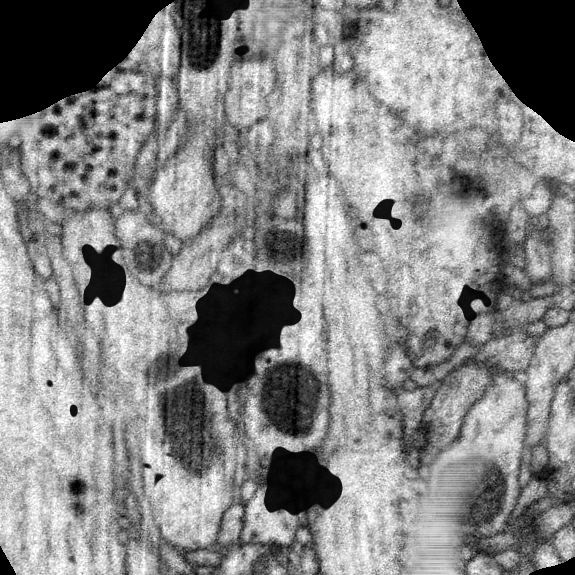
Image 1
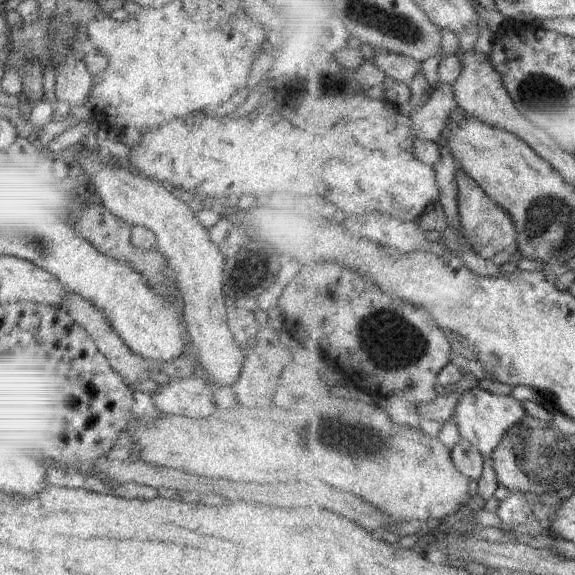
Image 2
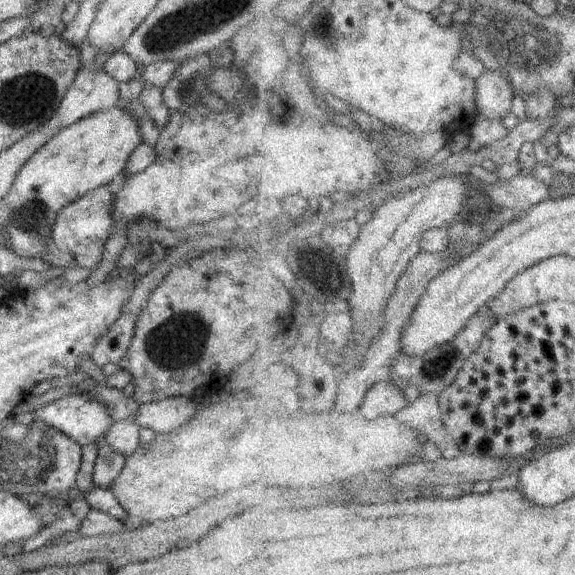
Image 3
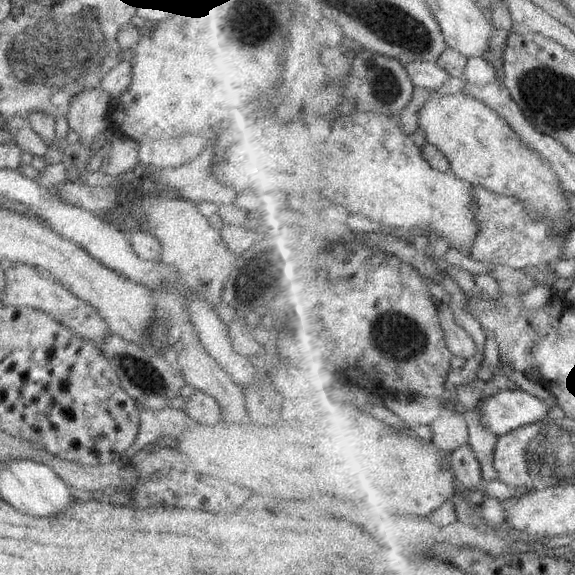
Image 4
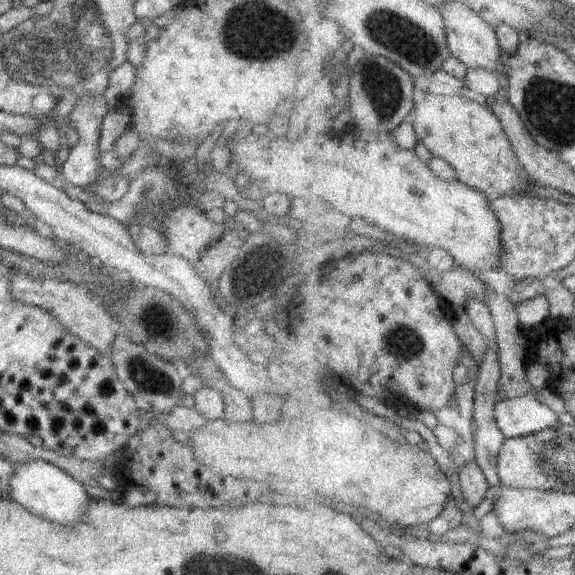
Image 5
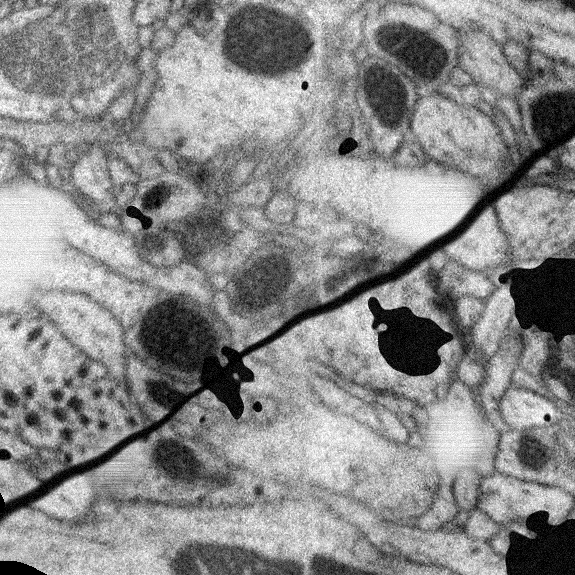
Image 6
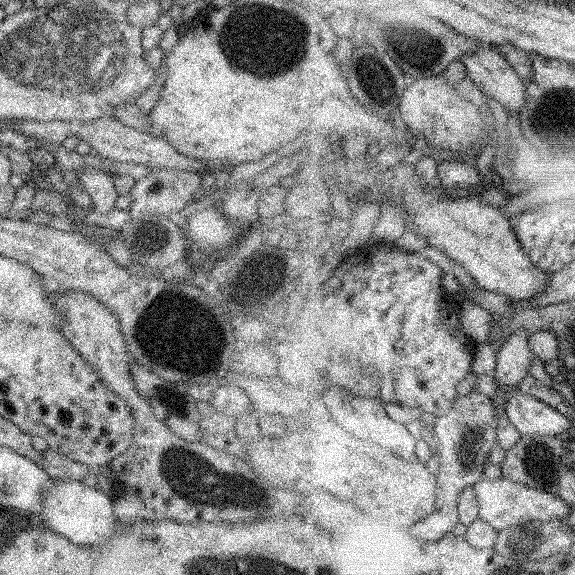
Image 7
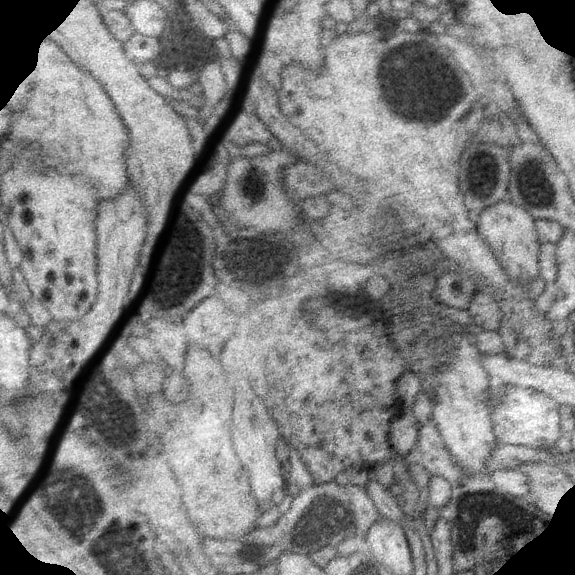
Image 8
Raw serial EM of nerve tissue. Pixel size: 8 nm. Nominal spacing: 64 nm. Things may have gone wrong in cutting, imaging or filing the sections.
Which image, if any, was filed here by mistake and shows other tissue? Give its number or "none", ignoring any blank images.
none

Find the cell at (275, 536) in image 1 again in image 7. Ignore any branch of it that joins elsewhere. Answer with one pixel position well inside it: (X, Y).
(531, 417)

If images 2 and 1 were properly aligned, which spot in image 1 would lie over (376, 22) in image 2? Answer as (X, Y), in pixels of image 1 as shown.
(562, 234)

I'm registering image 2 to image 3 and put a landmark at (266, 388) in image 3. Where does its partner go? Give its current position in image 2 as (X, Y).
(308, 388)

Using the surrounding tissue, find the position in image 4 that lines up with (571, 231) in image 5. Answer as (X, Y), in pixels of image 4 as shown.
(569, 225)

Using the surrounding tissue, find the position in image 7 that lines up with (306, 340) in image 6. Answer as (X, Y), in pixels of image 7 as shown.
(314, 350)

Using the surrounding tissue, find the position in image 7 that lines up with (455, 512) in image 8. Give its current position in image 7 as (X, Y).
(566, 350)

